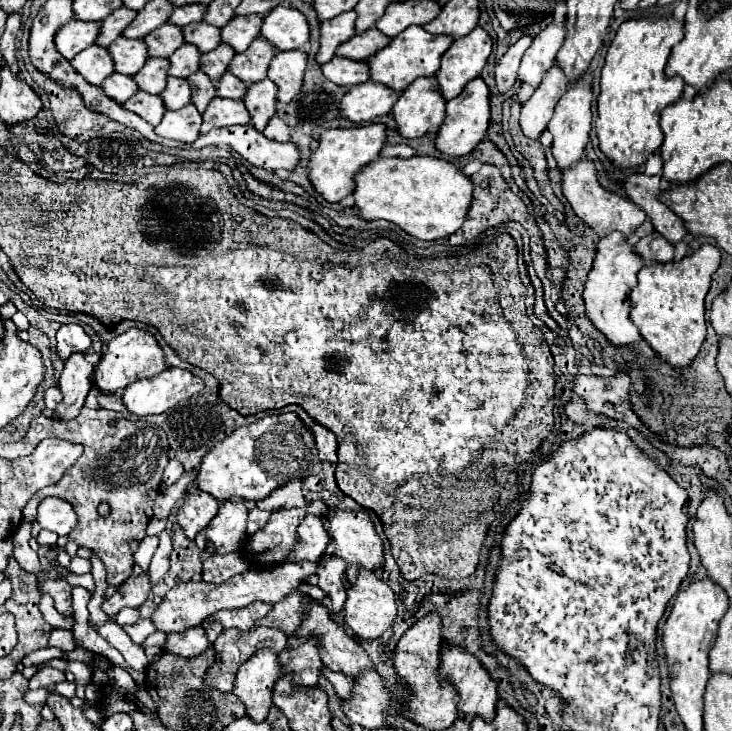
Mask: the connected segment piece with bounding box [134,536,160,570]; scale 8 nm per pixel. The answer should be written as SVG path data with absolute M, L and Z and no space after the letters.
M146 536L146 538L142 540L138 552L134 554L134 560L136 560L144 570L148 570L148 566L150 566L150 560L152 560L156 548L158 548L158 540L160 540L158 536Z

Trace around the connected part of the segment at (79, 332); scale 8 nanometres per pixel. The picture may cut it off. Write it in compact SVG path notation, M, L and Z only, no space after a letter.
M64 324L56 334L56 350L66 360L72 352L86 352L92 346L92 338L80 324Z

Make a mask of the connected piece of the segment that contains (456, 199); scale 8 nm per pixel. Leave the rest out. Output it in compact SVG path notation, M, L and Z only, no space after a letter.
M420 154L412 158L378 158L356 174L354 206L364 220L384 218L414 238L438 240L462 226L466 210L470 210L472 190L474 182L458 166L442 158Z

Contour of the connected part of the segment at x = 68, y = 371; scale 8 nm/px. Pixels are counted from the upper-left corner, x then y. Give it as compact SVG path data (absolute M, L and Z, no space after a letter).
M72 354L64 362L64 372L58 382L58 388L62 390L64 400L54 410L54 418L72 420L80 414L80 408L84 406L84 398L92 386L90 382L92 372L94 372L94 366L84 358L84 354Z

